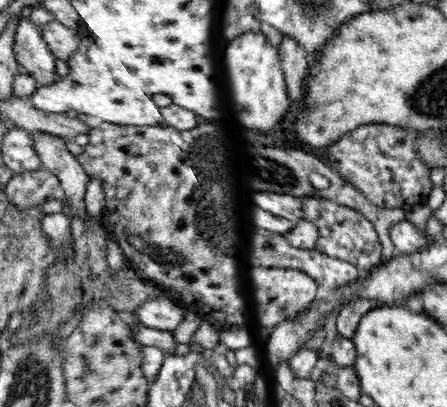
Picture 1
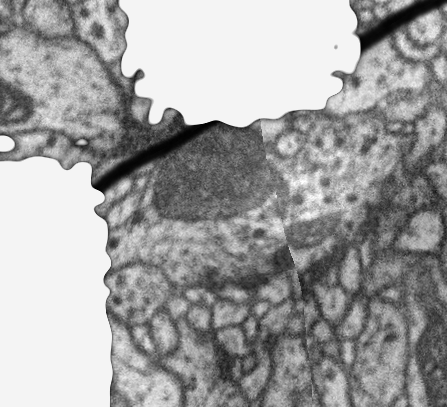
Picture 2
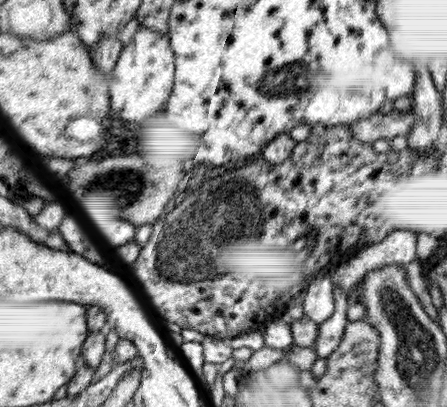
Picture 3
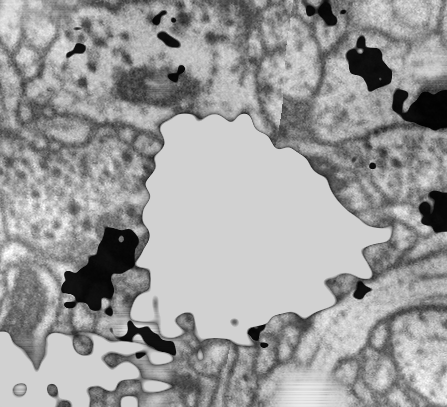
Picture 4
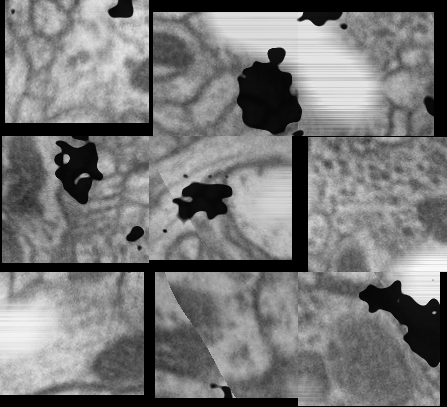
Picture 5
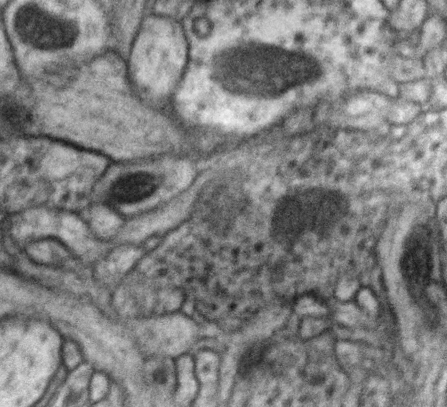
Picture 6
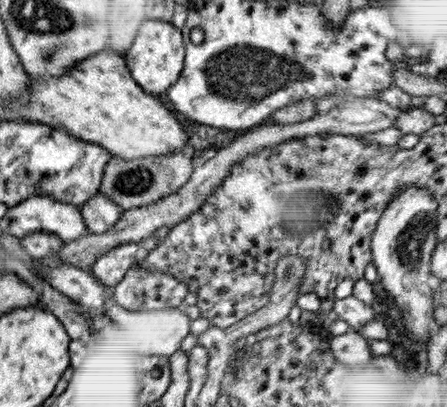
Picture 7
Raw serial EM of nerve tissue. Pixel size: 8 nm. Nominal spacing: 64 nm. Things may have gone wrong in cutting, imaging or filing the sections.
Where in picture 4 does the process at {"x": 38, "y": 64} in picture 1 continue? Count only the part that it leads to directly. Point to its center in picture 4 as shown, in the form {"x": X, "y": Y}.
{"x": 8, "y": 18}

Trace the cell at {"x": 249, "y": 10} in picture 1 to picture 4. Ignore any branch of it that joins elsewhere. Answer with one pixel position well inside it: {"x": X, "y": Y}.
{"x": 275, "y": 25}

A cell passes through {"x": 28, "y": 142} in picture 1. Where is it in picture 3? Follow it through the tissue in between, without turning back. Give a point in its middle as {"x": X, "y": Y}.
{"x": 446, "y": 169}

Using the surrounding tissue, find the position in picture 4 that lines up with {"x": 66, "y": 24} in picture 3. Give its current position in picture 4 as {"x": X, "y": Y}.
{"x": 375, "y": 15}

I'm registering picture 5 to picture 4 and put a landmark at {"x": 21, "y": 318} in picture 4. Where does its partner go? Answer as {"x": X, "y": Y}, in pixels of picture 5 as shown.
{"x": 25, "y": 186}

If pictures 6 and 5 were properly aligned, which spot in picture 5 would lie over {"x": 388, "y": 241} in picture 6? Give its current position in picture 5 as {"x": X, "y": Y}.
{"x": 381, "y": 246}

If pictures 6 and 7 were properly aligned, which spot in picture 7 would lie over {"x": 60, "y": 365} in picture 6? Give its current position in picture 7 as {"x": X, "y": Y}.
{"x": 67, "y": 361}

